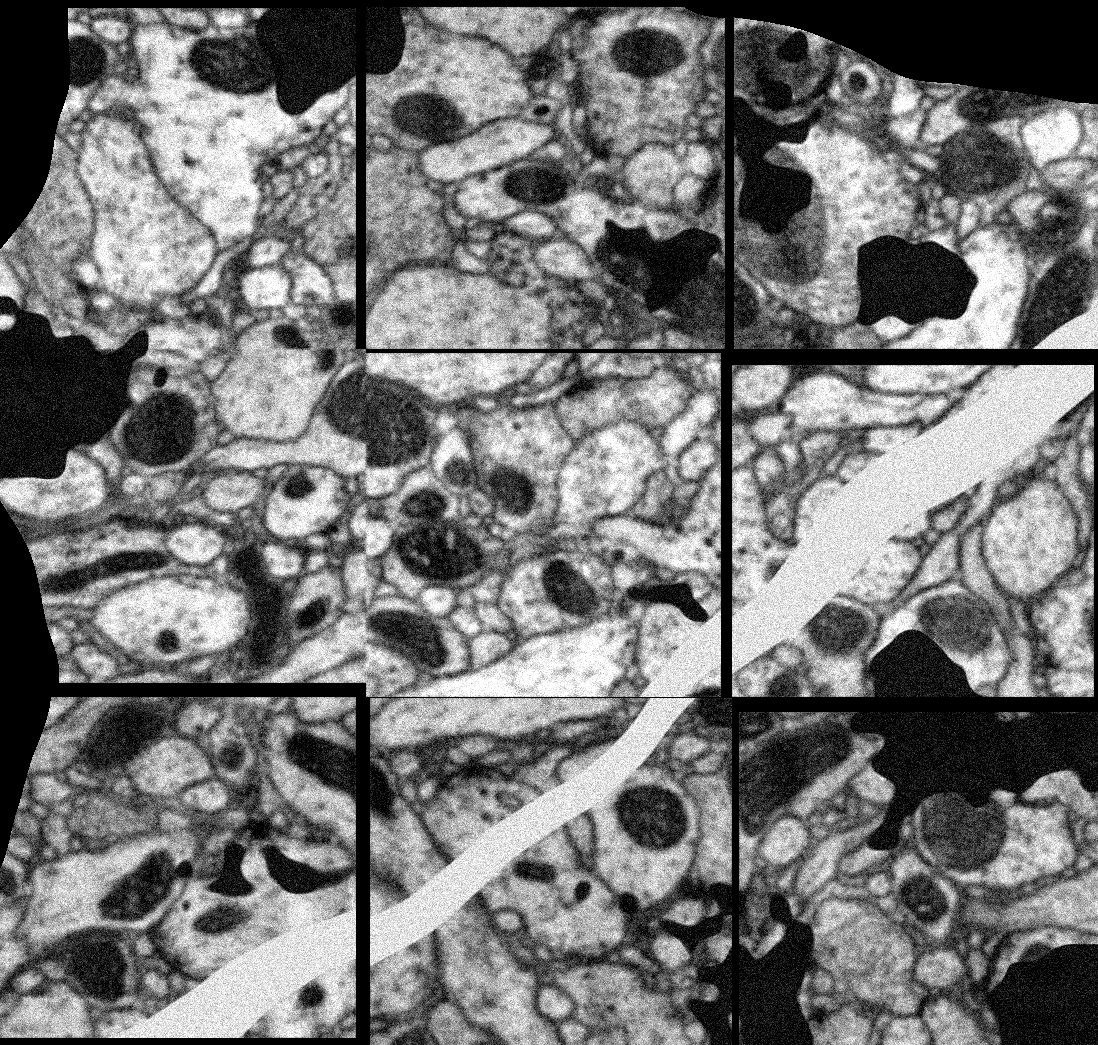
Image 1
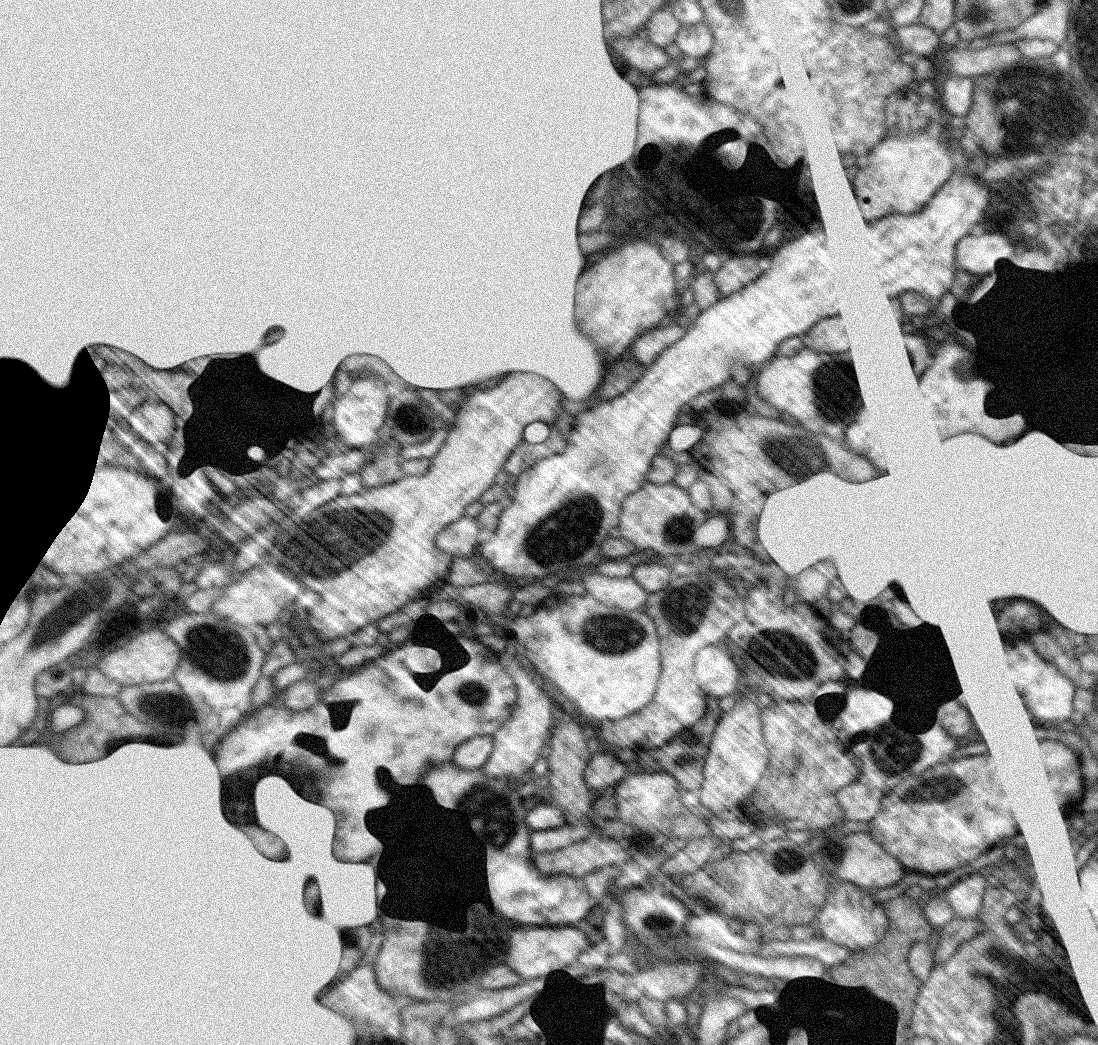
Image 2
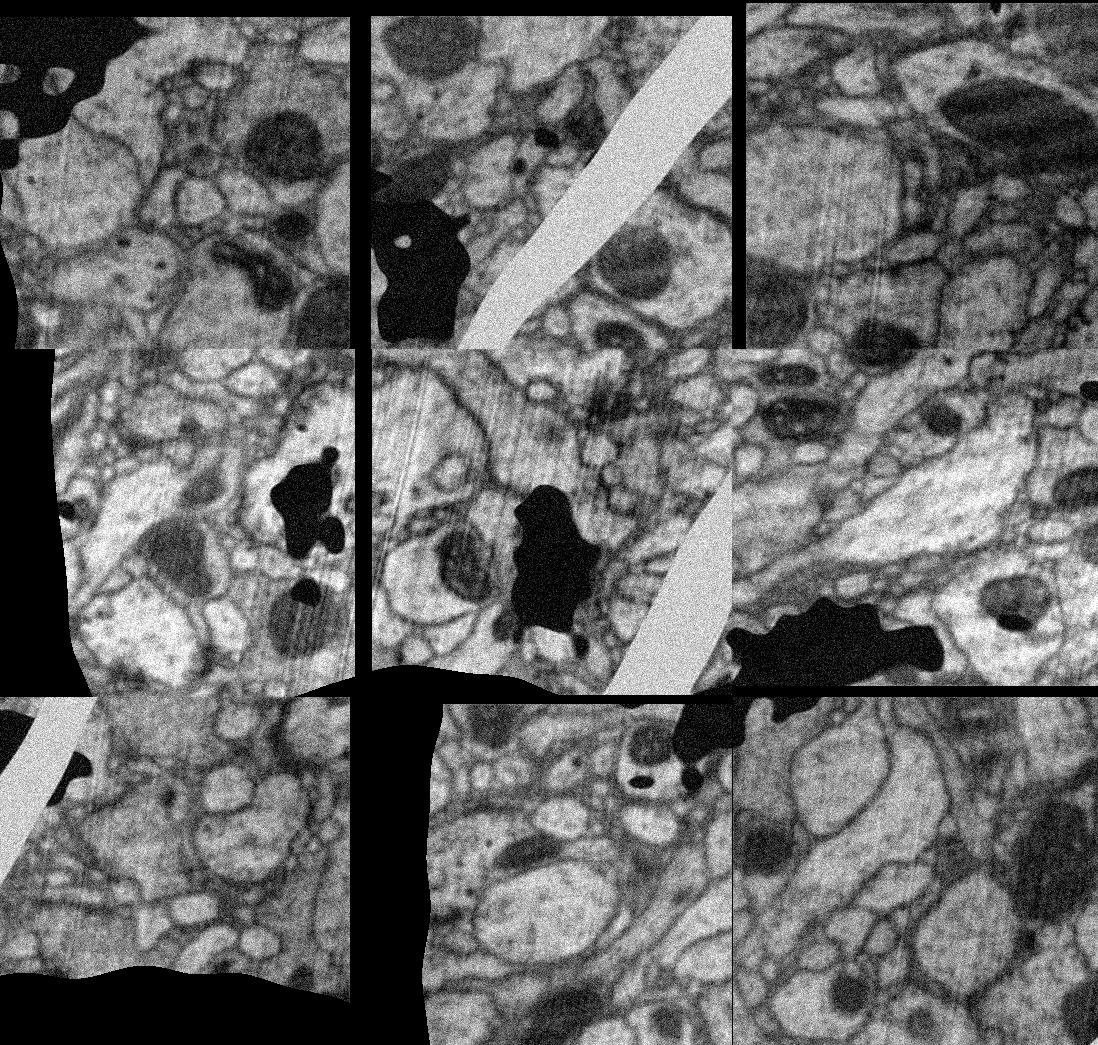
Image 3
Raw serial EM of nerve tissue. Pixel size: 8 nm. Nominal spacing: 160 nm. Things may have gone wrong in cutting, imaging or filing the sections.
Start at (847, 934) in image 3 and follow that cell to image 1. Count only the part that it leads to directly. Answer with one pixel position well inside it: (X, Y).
(890, 441)

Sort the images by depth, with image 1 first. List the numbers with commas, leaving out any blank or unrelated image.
1, 3, 2

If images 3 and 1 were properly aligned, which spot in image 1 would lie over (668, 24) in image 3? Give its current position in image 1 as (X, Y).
(1087, 671)

